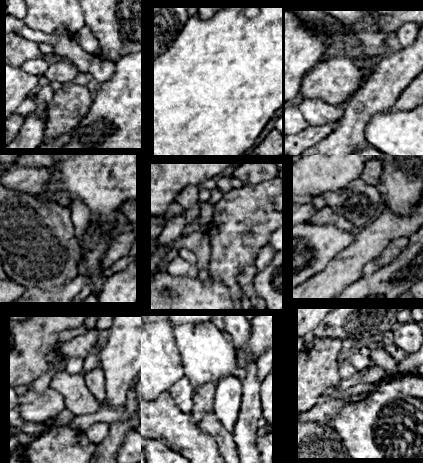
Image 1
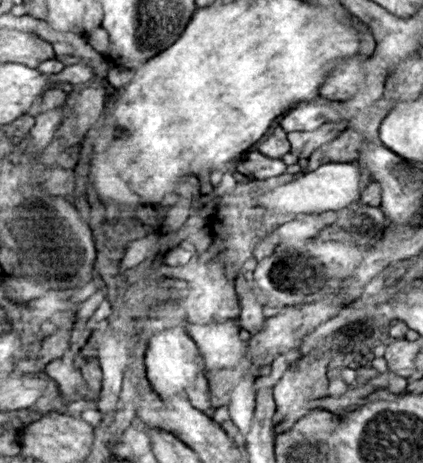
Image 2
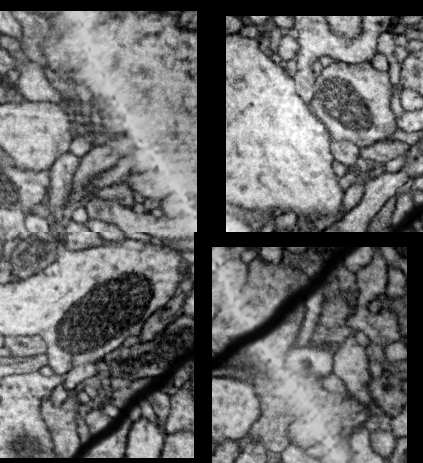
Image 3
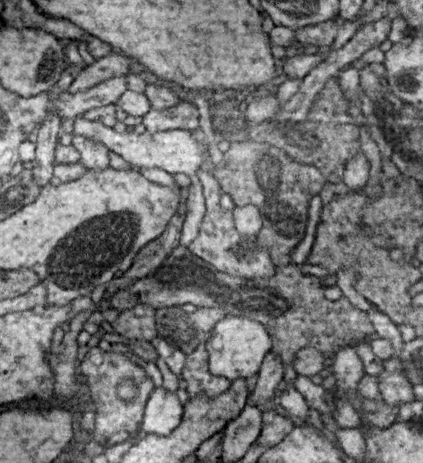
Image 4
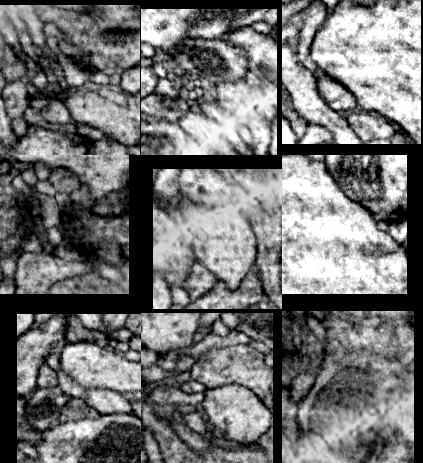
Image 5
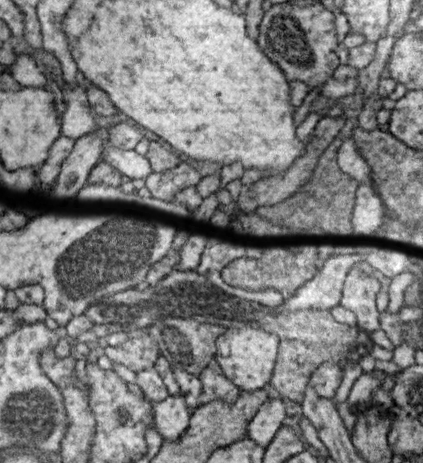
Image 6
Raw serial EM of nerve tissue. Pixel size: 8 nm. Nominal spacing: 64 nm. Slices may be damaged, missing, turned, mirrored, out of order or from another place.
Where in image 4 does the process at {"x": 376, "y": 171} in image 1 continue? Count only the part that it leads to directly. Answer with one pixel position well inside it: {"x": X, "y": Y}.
{"x": 65, "y": 153}

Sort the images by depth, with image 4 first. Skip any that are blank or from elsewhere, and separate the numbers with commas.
4, 3, 6, 5, 2, 1

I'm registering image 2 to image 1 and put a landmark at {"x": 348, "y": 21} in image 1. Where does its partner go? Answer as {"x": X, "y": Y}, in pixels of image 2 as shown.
{"x": 367, "y": 19}

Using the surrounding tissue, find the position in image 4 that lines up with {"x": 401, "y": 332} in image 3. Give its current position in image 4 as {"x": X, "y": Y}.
{"x": 400, "y": 238}

